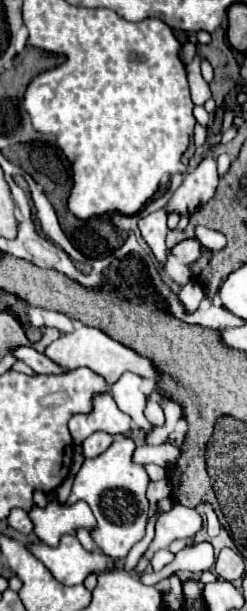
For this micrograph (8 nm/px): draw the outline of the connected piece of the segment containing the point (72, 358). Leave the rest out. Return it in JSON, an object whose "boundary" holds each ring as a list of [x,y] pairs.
{"boundary":[[[81,325],[77,327],[73,333],[67,333],[67,335],[61,335],[57,341],[53,341],[47,349],[45,349],[45,355],[57,363],[59,367],[63,369],[77,369],[77,367],[89,367],[91,371],[99,373],[101,377],[105,377],[105,381],[109,385],[113,385],[125,371],[133,371],[141,377],[147,377],[147,379],[157,379],[157,371],[155,367],[151,365],[149,359],[143,359],[141,355],[137,355],[135,351],[127,349],[125,345],[113,341],[109,335],[105,335],[103,331],[95,329],[95,327],[87,327],[87,325]]]}

